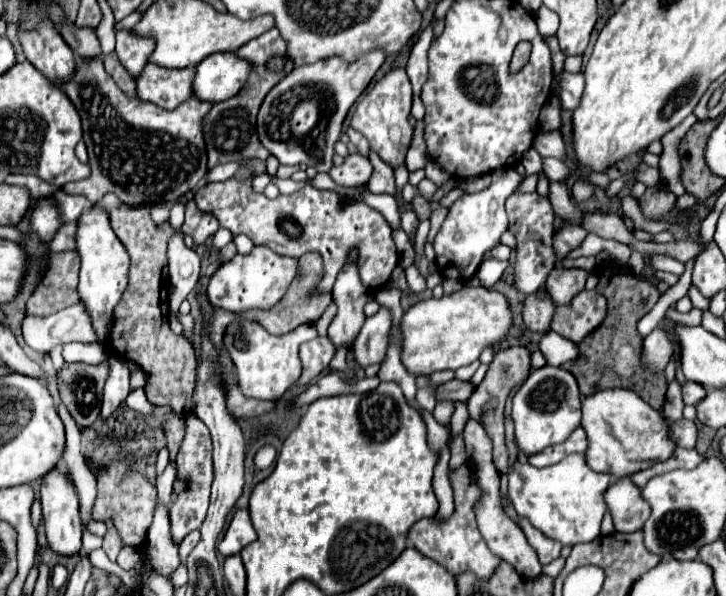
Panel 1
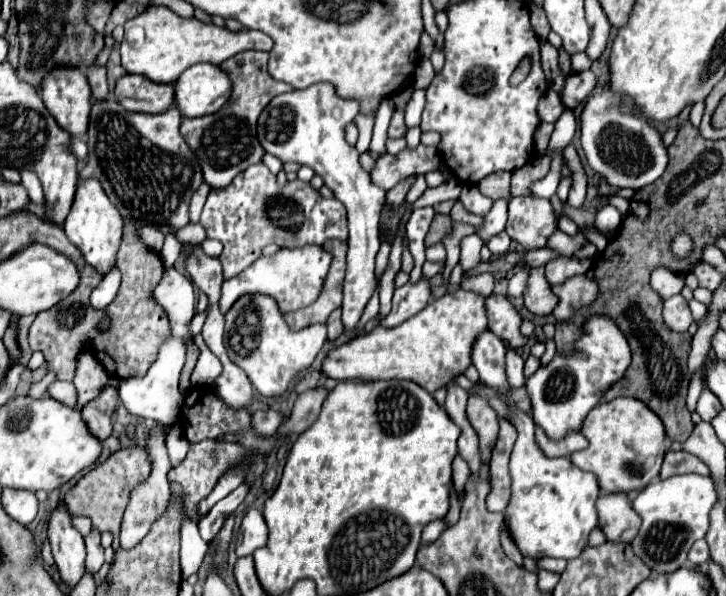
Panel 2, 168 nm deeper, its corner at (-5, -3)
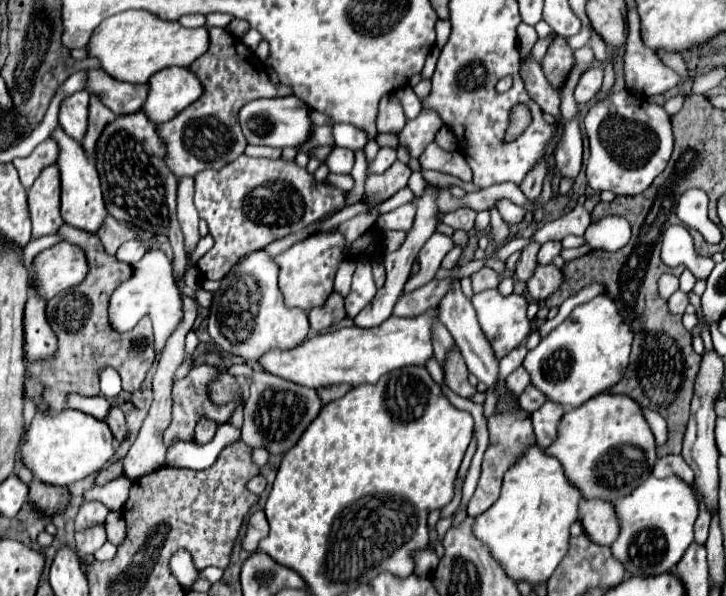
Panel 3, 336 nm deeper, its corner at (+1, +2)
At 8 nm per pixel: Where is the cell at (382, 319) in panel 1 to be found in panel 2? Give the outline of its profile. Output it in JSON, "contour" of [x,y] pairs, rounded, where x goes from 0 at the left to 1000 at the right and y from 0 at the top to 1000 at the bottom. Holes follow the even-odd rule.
{"contour":[[[585,466],[572,480],[558,477],[558,480],[547,483],[541,493],[539,527],[530,537],[525,537],[522,547],[528,547],[528,550],[550,547],[552,540],[558,540],[561,534],[566,534],[569,527],[574,527],[577,520],[583,520],[588,513],[588,507],[594,503],[591,493],[594,493],[594,487],[591,487],[591,473]]]}

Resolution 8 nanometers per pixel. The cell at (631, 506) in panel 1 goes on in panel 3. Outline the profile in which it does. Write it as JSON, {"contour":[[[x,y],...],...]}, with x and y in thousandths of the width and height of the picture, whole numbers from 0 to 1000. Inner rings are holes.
{"contour":[[[800,837],[798,874],[809,901],[822,914],[842,914],[853,901],[853,874],[839,841]]]}

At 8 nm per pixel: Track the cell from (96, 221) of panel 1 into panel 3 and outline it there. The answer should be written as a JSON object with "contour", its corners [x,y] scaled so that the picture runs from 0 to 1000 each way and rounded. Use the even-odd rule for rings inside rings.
{"contour":[[[79,213],[70,223],[70,233],[76,233],[81,243],[81,263],[76,273],[81,277],[81,290],[84,290],[84,364],[98,381],[131,391],[142,378],[142,367],[147,361],[131,273],[123,270],[112,240],[101,237],[84,213]]]}

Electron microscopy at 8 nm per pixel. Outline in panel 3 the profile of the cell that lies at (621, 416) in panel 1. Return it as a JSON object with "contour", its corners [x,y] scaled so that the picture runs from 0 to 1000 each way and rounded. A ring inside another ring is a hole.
{"contour":[[[828,659],[800,683],[781,690],[770,706],[767,737],[751,753],[770,770],[781,807],[798,820],[803,837],[850,841],[883,814],[902,780],[902,733],[883,683],[864,663]]]}

